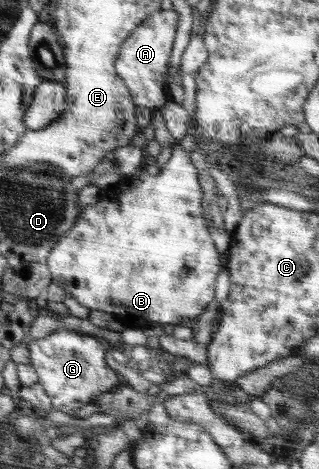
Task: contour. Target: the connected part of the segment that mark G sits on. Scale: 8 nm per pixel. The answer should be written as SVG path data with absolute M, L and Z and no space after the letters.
M59 327L46 337L28 343L30 364L38 375L38 383L51 398L55 410L73 416L78 409L91 403L93 397L111 391L120 385L121 375L105 362L108 346L94 336L74 332L67 327Z

